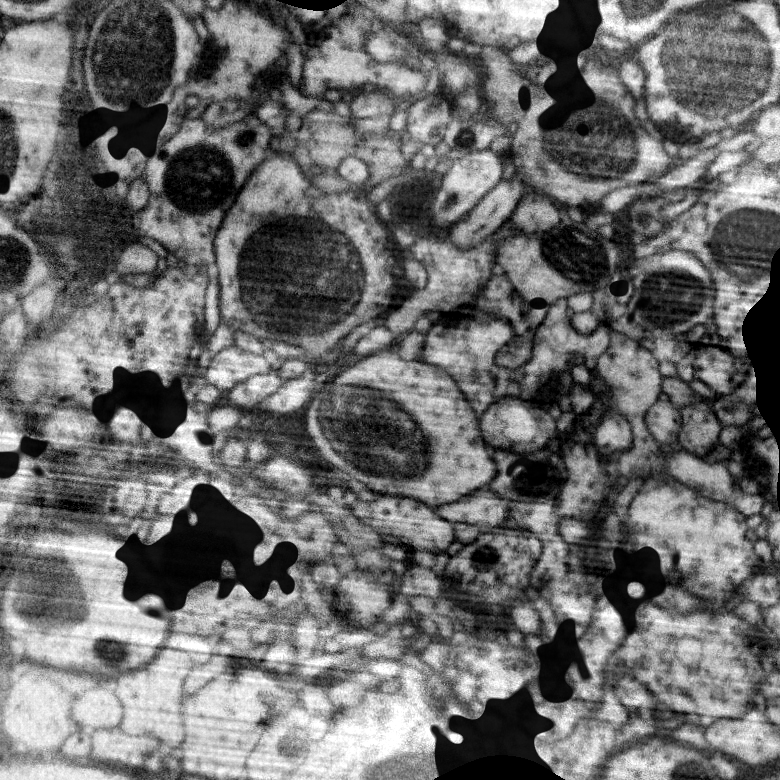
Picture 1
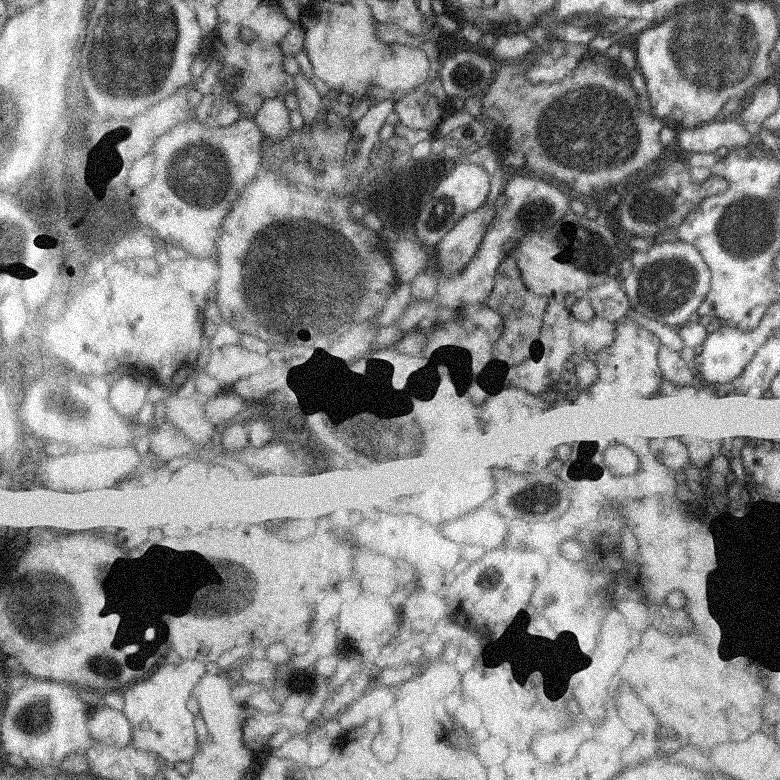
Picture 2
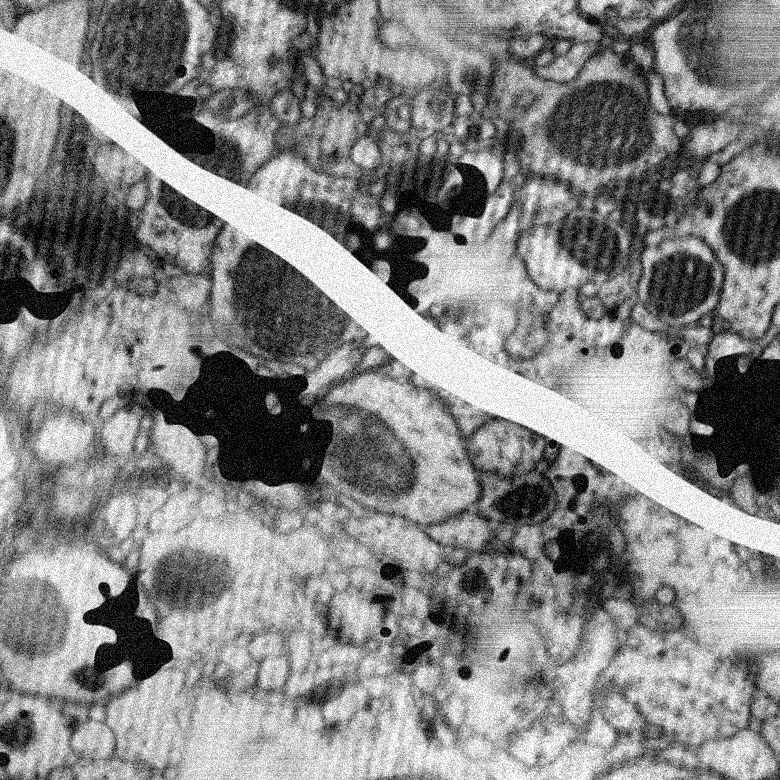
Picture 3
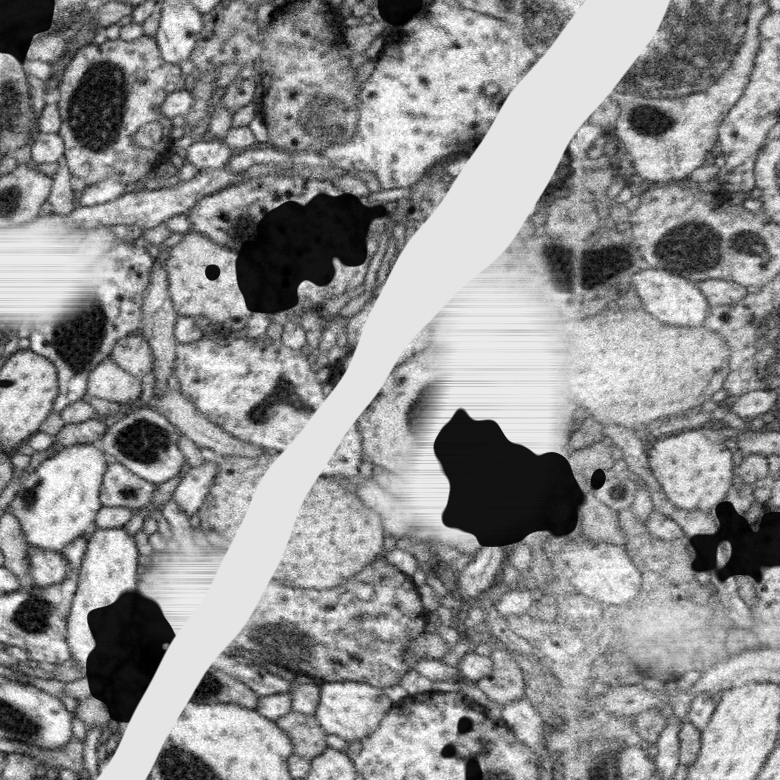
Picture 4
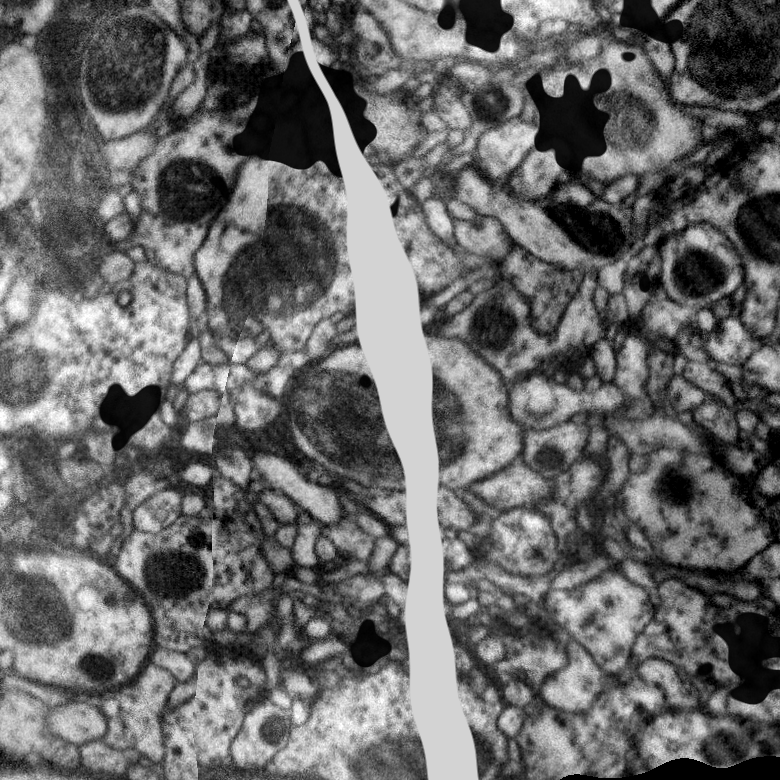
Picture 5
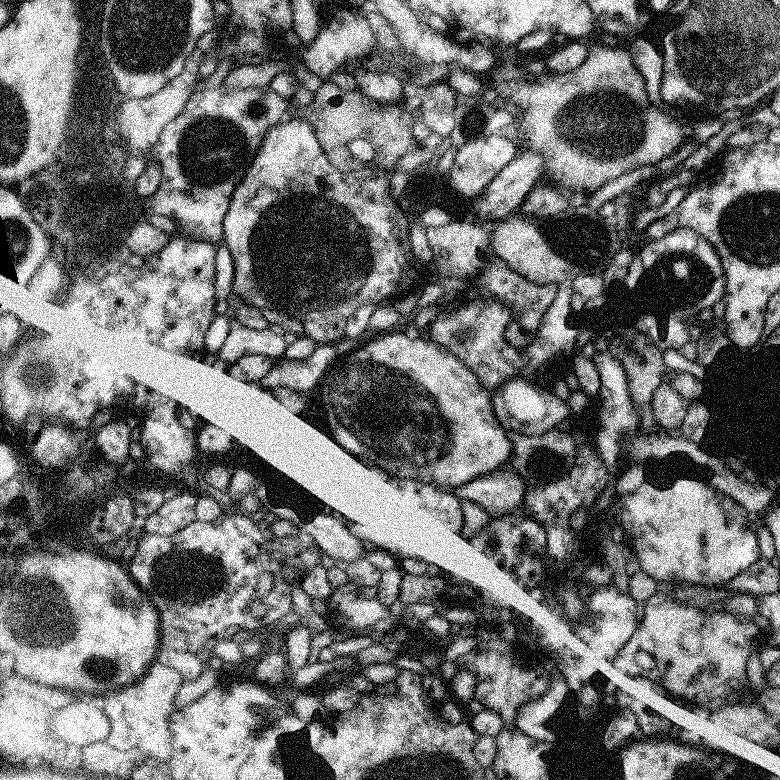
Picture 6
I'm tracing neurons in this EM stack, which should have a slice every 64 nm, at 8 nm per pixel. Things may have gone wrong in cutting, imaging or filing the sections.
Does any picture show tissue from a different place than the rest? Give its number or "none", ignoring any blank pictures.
4

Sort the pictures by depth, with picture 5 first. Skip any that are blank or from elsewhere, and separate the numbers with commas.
5, 6, 1, 3, 2

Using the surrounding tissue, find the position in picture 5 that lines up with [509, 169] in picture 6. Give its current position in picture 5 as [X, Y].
[530, 159]

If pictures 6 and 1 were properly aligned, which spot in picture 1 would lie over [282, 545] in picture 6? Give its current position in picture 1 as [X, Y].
[293, 526]

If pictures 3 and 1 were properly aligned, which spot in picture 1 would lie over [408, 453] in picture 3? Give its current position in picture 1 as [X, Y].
[419, 435]

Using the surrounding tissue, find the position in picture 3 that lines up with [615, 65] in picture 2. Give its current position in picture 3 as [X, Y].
[629, 63]

